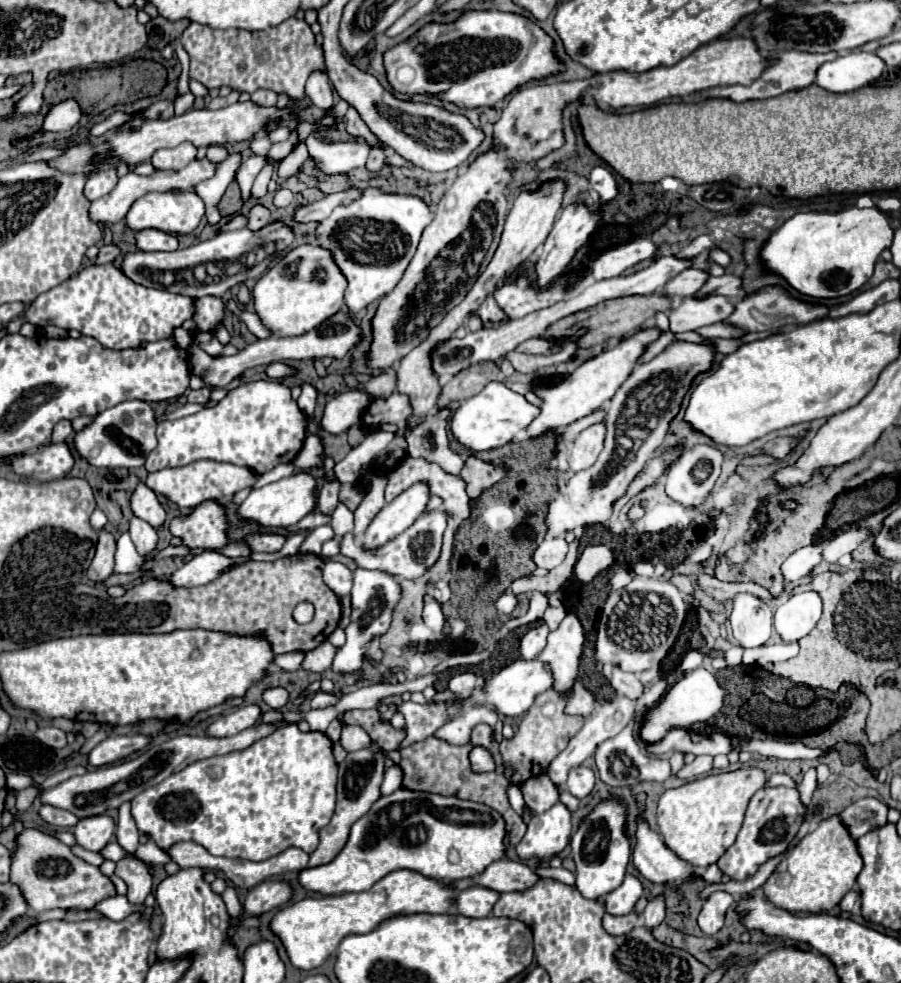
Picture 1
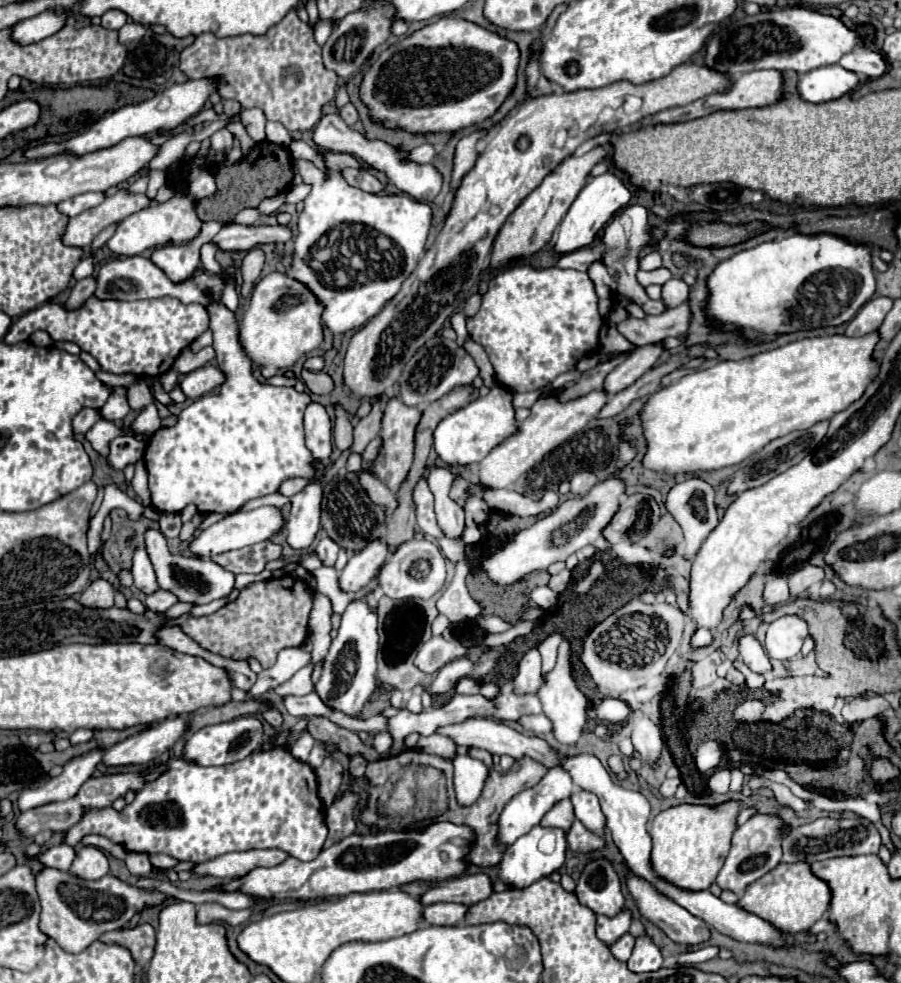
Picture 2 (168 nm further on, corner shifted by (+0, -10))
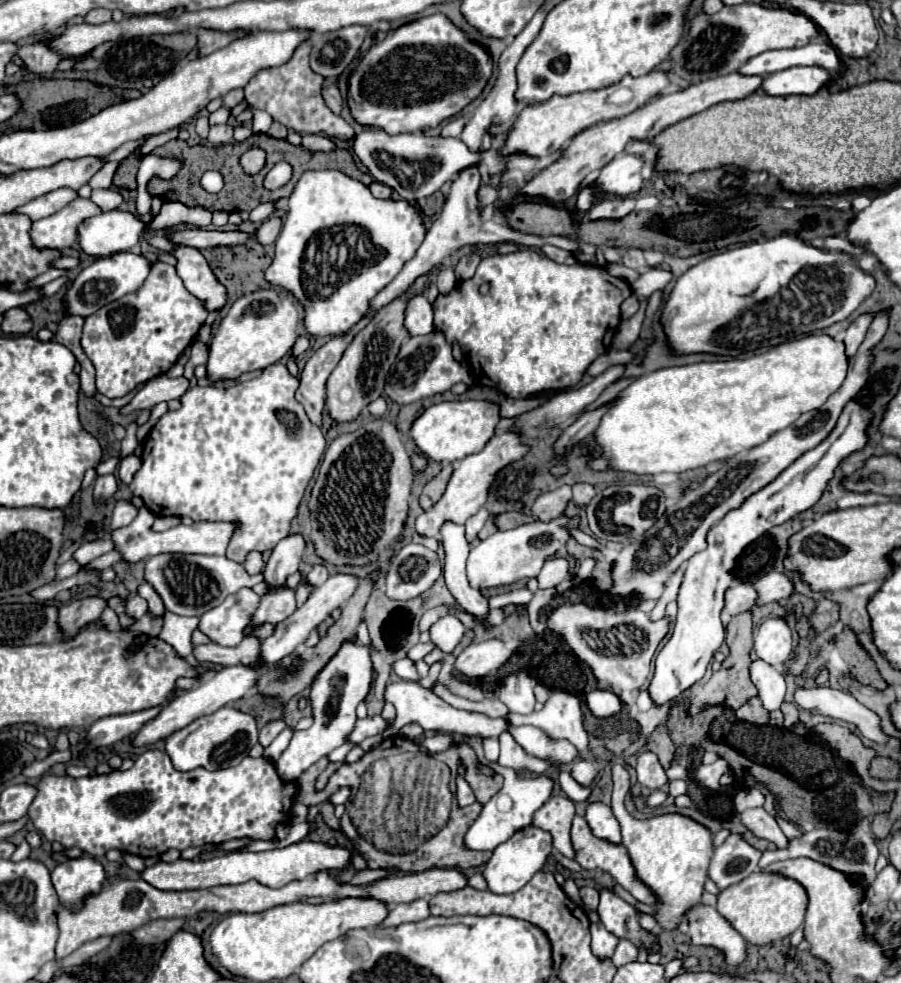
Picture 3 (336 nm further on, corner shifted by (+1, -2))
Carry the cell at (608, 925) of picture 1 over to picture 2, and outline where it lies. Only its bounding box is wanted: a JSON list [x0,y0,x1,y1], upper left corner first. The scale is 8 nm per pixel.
[610,934,634,962]

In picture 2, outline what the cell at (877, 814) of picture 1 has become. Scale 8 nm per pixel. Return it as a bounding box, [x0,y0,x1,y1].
[782,818,880,864]

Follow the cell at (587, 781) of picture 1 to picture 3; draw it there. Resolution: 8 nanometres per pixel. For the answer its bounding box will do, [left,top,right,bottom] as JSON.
[585,802,621,842]

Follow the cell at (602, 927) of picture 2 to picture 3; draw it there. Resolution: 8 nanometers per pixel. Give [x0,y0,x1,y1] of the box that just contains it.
[591,922,619,958]

